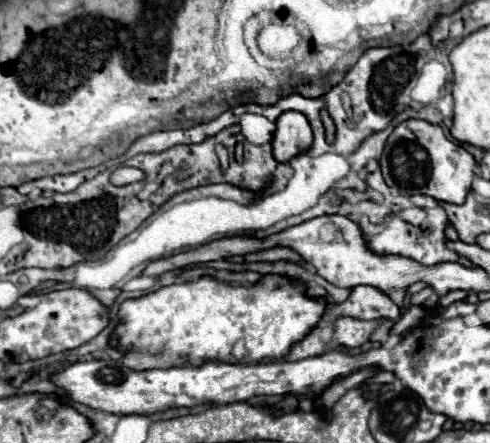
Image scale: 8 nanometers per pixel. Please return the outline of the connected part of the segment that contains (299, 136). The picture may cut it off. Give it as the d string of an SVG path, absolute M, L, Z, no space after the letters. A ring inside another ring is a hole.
M283 112L277 118L277 128L273 134L273 156L279 162L289 162L289 158L303 154L311 142L313 142L313 132L307 122L307 118L301 112Z

